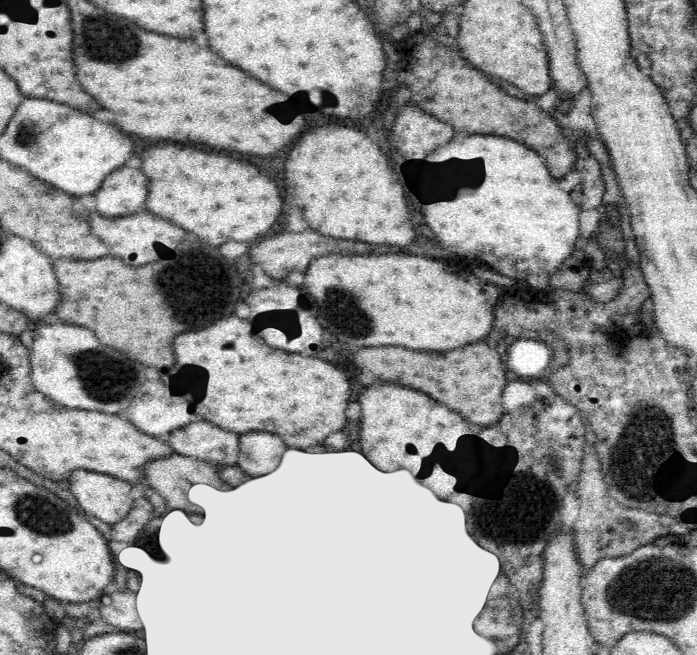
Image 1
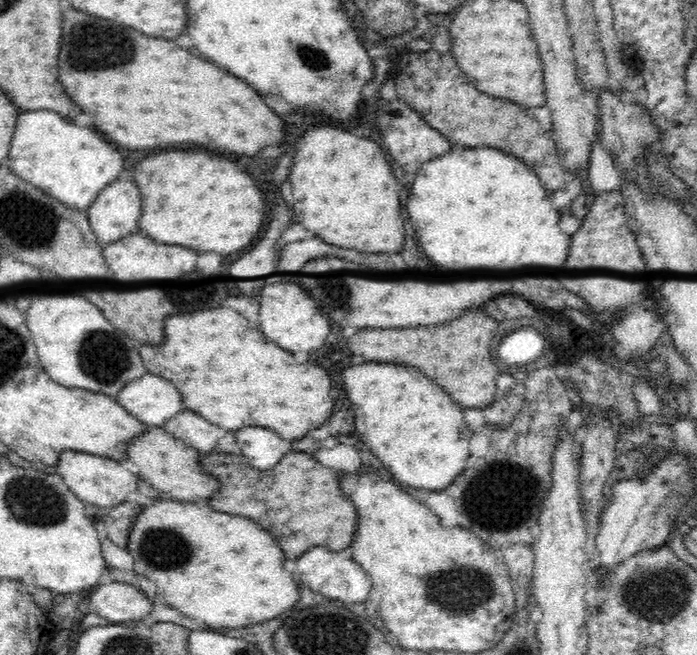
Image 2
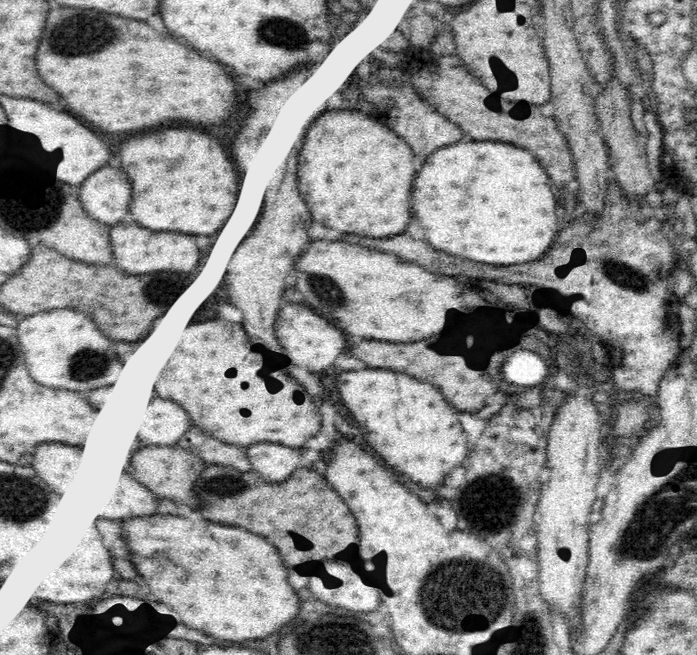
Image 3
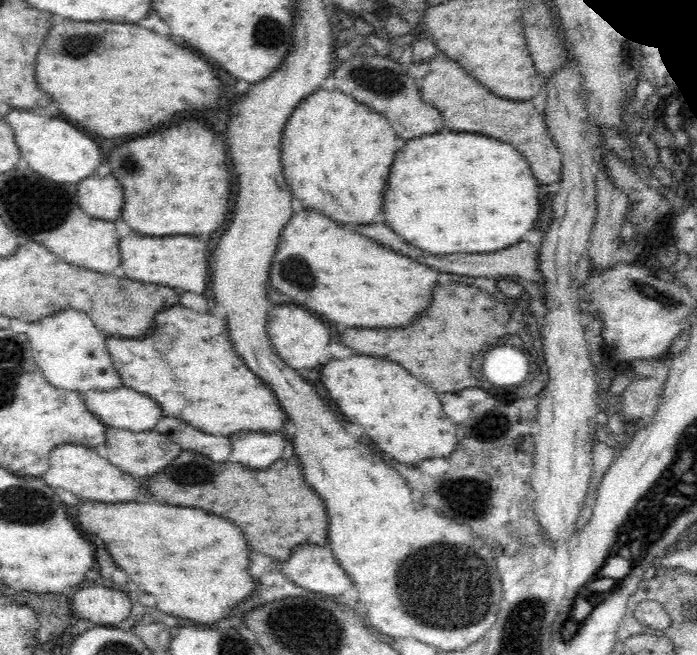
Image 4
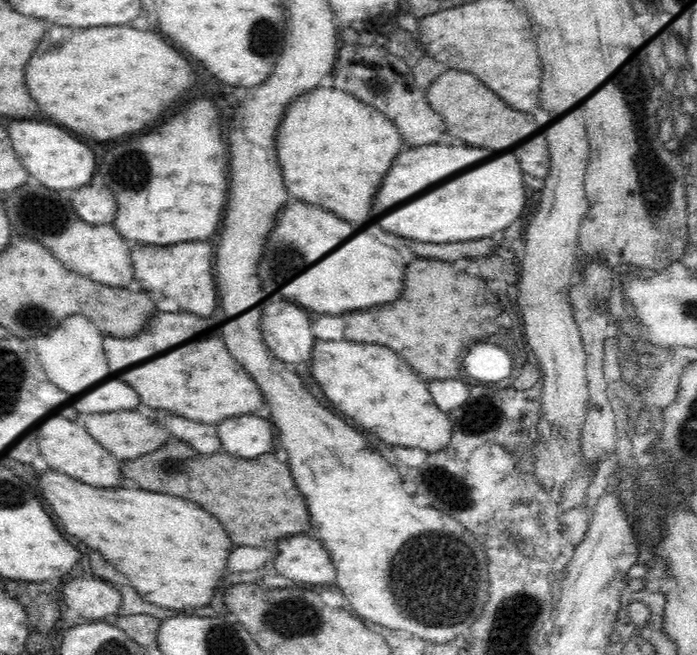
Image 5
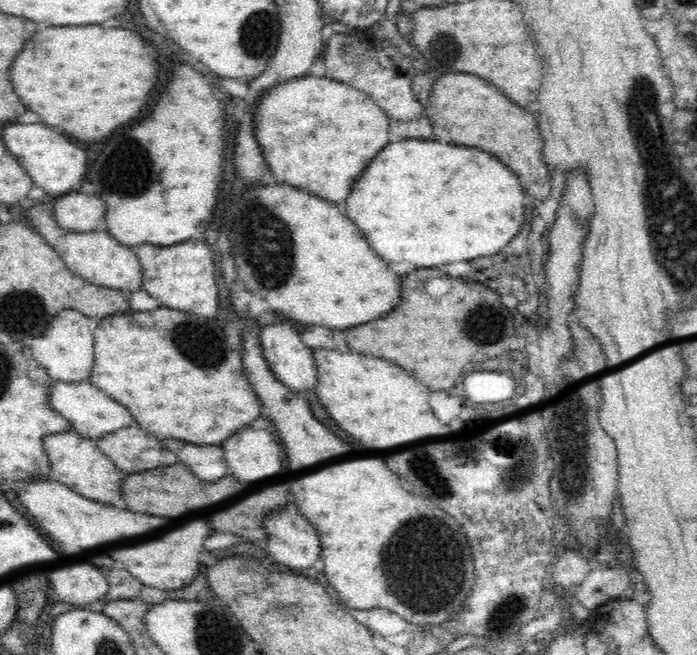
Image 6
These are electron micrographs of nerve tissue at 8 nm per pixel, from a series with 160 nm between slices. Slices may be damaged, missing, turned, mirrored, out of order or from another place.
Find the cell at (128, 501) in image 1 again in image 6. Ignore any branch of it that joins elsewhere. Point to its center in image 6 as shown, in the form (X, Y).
(79, 462)

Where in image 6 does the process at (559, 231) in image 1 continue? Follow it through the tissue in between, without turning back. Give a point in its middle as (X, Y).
(426, 203)

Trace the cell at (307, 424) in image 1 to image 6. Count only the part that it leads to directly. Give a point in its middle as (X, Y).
(178, 377)

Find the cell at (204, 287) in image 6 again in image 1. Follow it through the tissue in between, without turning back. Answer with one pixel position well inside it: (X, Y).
(141, 239)

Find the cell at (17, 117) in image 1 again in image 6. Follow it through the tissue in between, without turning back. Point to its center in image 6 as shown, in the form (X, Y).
(57, 166)

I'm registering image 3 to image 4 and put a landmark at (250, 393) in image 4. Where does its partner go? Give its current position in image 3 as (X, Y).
(263, 401)

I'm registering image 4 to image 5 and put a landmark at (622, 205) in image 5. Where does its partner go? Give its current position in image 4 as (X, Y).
(627, 212)

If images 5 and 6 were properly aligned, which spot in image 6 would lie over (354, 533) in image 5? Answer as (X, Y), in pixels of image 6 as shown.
(352, 523)

